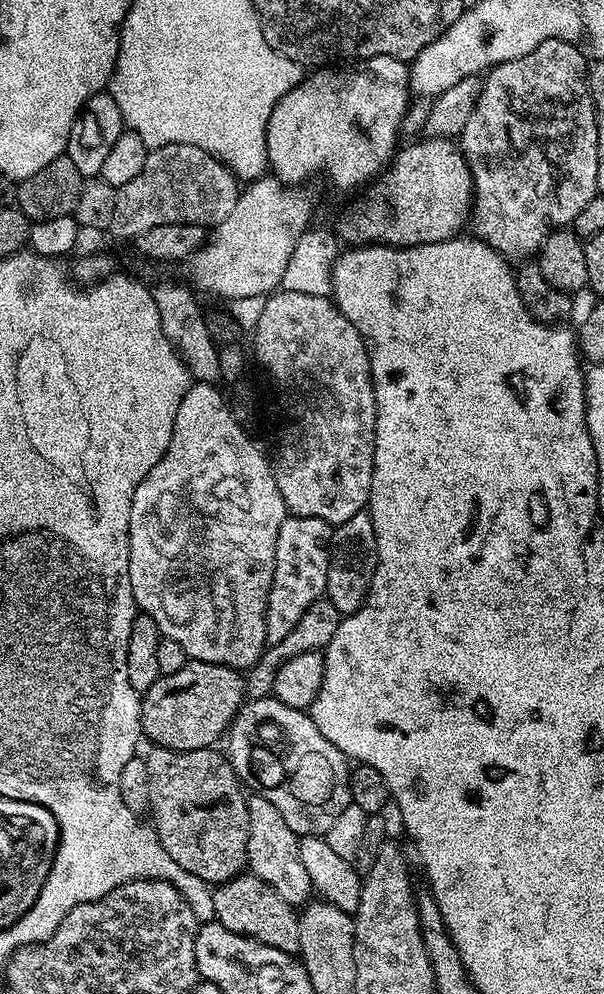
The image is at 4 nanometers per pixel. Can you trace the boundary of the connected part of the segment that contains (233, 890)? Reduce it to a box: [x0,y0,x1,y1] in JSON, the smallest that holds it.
[214,872,301,953]

